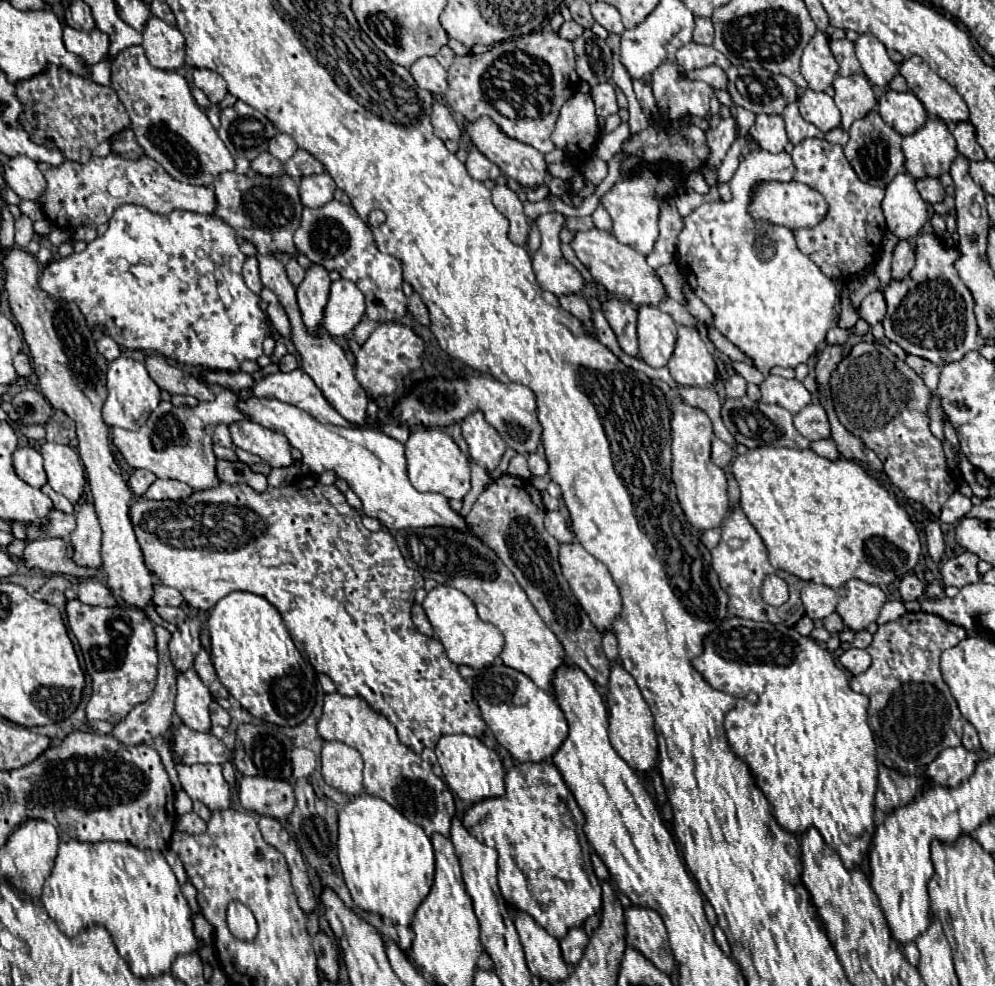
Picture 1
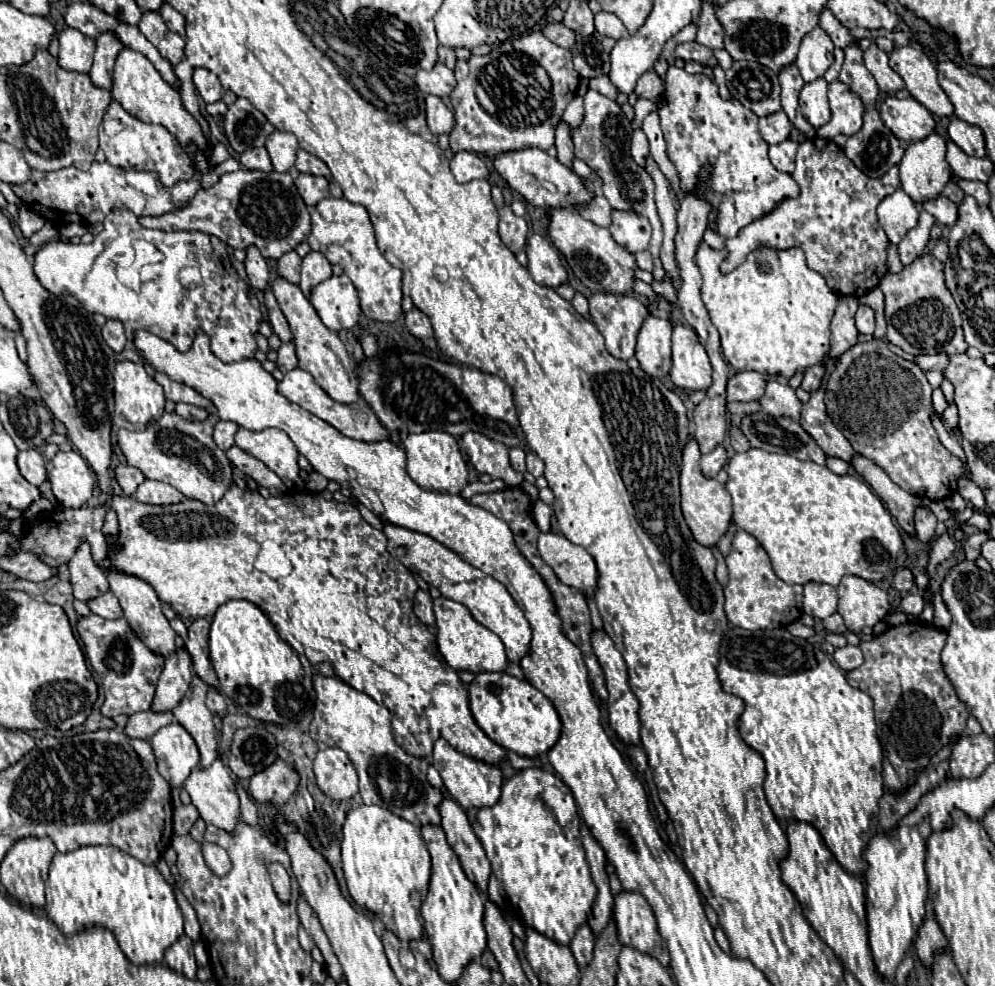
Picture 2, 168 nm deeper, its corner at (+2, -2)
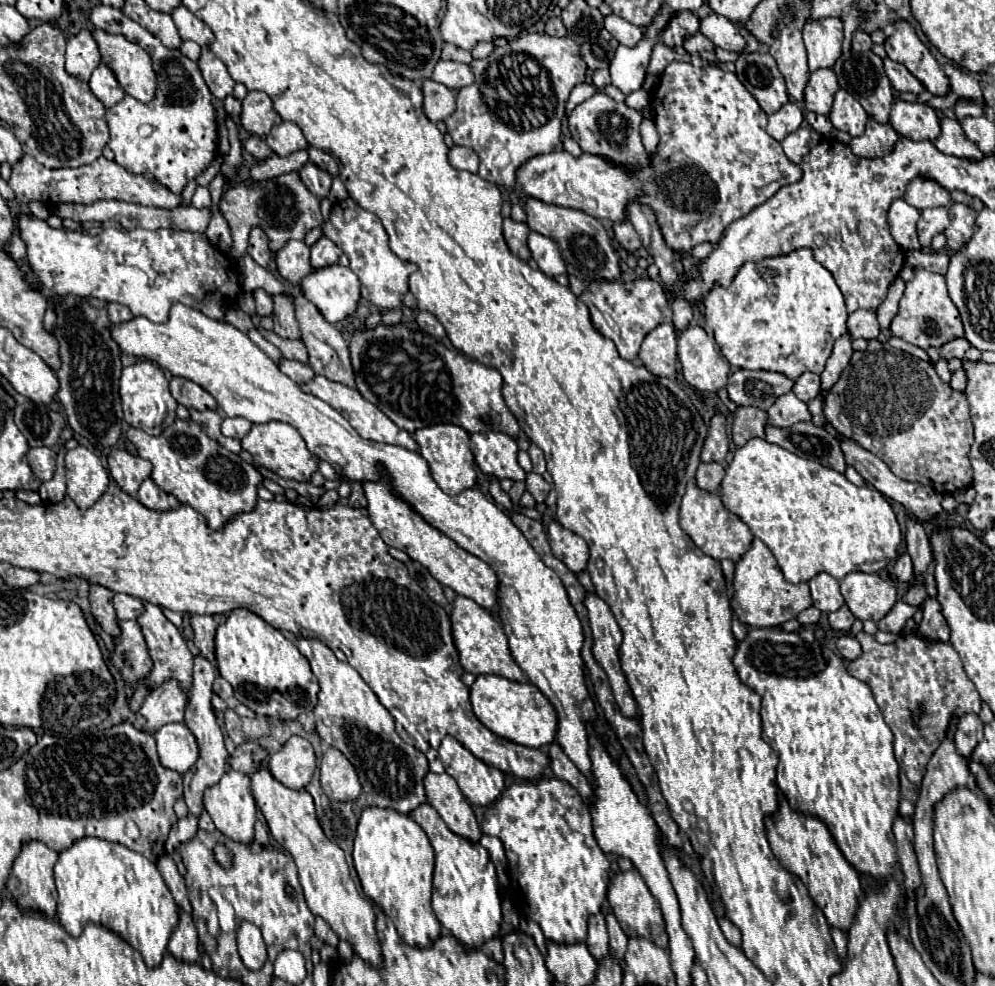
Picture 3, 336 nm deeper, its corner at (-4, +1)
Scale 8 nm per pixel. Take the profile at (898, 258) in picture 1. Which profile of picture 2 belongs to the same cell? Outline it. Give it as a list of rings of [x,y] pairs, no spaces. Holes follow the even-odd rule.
[[[921,210],[919,224],[913,230],[909,230],[907,236],[899,242],[899,258],[905,266],[923,254],[923,248],[929,242],[929,230],[931,230],[933,222],[935,222],[935,218],[929,212]]]

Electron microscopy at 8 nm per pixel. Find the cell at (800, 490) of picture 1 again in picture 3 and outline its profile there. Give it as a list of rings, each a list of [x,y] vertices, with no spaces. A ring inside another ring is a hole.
[[[749,439],[735,451],[733,461],[725,469],[719,495],[725,509],[737,515],[751,529],[751,533],[771,549],[789,583],[809,581],[821,571],[839,581],[853,571],[877,573],[897,557],[901,529],[891,505],[875,487],[857,487],[845,475],[815,461],[801,459],[779,445],[767,443],[765,439]]]

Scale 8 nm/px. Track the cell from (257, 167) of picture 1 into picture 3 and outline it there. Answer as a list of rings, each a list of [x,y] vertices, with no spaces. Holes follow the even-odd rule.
[[[251,135],[249,139],[245,139],[245,143],[243,143],[243,147],[255,157],[255,159],[267,159],[273,151],[269,149],[269,145],[265,143],[265,139],[263,137],[257,137],[257,135]]]

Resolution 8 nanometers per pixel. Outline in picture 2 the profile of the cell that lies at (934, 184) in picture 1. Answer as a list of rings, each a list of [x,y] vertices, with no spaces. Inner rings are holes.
[[[937,196],[931,200],[925,200],[923,210],[927,210],[929,214],[935,216],[935,220],[943,226],[953,226],[957,220],[957,204],[953,204],[949,198],[945,196]]]

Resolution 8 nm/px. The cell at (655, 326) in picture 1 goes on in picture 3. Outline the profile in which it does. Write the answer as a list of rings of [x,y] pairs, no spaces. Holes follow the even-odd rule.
[[[659,325],[655,327],[643,341],[639,359],[643,361],[645,369],[649,369],[657,377],[675,377],[675,363],[677,363],[677,331],[673,325]]]

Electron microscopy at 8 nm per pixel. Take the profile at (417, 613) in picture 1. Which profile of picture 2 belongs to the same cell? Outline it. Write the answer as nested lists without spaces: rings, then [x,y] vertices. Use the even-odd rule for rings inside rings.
[[[417,590],[417,594],[415,594],[415,602],[413,602],[413,612],[415,612],[415,616],[417,616],[423,624],[427,624],[427,628],[433,628],[433,624],[435,624],[435,616],[433,616],[433,608],[431,608],[431,596],[429,596],[429,592],[425,592],[425,590]]]

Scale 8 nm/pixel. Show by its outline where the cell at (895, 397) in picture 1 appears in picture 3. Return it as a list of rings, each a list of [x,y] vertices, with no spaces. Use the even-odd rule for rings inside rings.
[[[873,339],[865,351],[853,353],[839,381],[825,397],[825,417],[843,437],[883,459],[889,469],[905,481],[929,485],[939,493],[957,493],[971,485],[973,471],[969,463],[969,447],[973,443],[973,423],[969,419],[965,393],[955,391],[949,383],[941,381],[931,363],[893,349],[889,343]]]

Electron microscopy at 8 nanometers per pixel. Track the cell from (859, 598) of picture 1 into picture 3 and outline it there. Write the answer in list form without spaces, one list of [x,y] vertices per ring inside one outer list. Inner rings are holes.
[[[849,573],[841,581],[841,595],[851,613],[861,621],[883,619],[897,601],[897,589],[875,573]]]

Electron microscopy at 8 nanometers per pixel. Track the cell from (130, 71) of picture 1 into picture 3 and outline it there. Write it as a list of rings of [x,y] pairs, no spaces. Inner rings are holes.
[[[93,29],[91,33],[101,51],[101,61],[113,71],[123,91],[143,103],[149,103],[155,97],[151,57],[123,35],[111,35],[103,29]]]

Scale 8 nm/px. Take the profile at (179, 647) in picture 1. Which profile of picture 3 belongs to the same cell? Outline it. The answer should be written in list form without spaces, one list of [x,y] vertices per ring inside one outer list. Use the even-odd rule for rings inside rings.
[[[165,681],[161,687],[153,689],[145,703],[141,705],[139,713],[147,719],[147,733],[155,733],[167,723],[183,721],[187,705],[187,693],[183,693],[177,685],[177,681]]]

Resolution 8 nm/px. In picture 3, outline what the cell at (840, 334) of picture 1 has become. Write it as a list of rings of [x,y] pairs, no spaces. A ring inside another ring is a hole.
[[[747,371],[731,373],[727,383],[729,399],[741,407],[757,407],[767,411],[777,397],[789,393],[793,381],[773,371]]]

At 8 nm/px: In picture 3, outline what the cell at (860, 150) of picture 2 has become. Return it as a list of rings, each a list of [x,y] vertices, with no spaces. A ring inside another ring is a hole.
[[[869,119],[865,133],[861,137],[851,139],[849,147],[859,157],[875,159],[875,157],[885,157],[887,153],[891,153],[897,139],[899,139],[899,135],[895,133],[895,129],[891,125],[883,125],[883,123]]]

